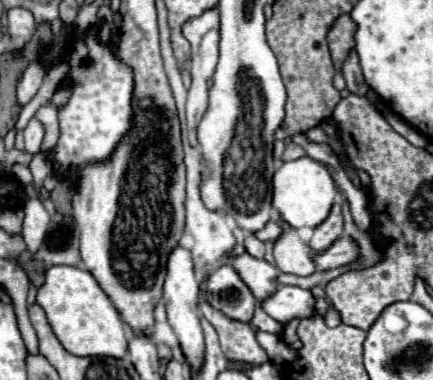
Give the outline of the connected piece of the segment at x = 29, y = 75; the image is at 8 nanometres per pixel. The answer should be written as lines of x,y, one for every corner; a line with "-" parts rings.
36,61
36,65
28,65
28,69
24,71
24,77
20,79
18,85
18,97
20,97
20,105
26,105
38,91
40,83
44,77
44,69
42,65

